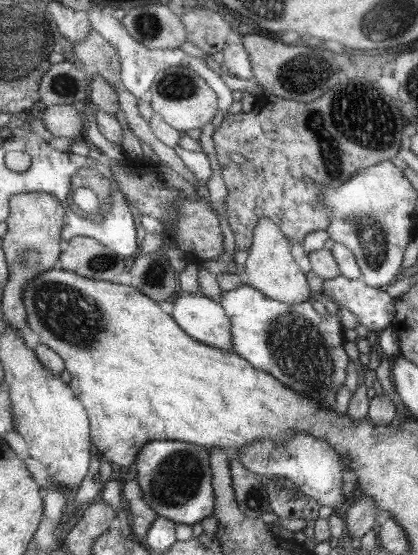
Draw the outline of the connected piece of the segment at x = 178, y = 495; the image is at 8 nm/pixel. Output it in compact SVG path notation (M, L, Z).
M158 440L147 443L139 451L134 465L143 497L158 515L175 524L194 525L214 514L214 472L211 470L211 451L206 447L183 441Z

